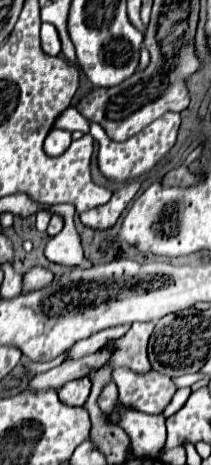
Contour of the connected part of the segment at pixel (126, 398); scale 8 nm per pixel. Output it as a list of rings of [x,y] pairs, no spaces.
[[[125,366],[113,370],[113,382],[119,390],[119,404],[145,414],[161,414],[177,390],[171,378],[155,374],[155,370],[137,374]]]

